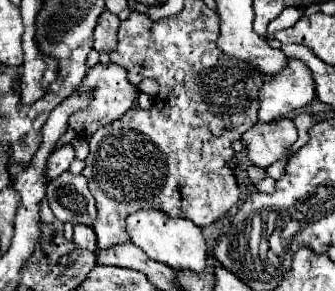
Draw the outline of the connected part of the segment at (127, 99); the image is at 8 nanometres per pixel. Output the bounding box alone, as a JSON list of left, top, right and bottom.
[69,64,137,136]

